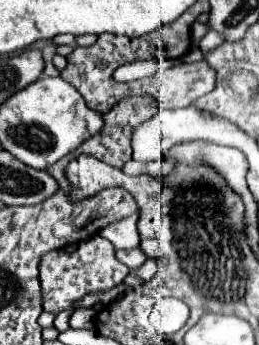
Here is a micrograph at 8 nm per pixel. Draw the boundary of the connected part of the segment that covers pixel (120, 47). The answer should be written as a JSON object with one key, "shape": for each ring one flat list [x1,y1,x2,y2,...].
{"shape":[[103,33,103,35,99,35,99,39,93,45,89,45,89,47,75,47,75,51,67,57,69,65,61,71,61,77,67,83,71,83,83,95,83,99,87,101,87,105,91,109,107,113,115,105,115,101,119,103,121,99,133,95,135,89,141,91,141,93,145,93,145,89,139,89,139,85,133,87,131,83,117,83,113,79,113,71,117,67,121,67,123,63,147,59,149,54,147,55,147,51,145,50,145,39,143,37,129,39,129,37,121,37,121,35]]}

